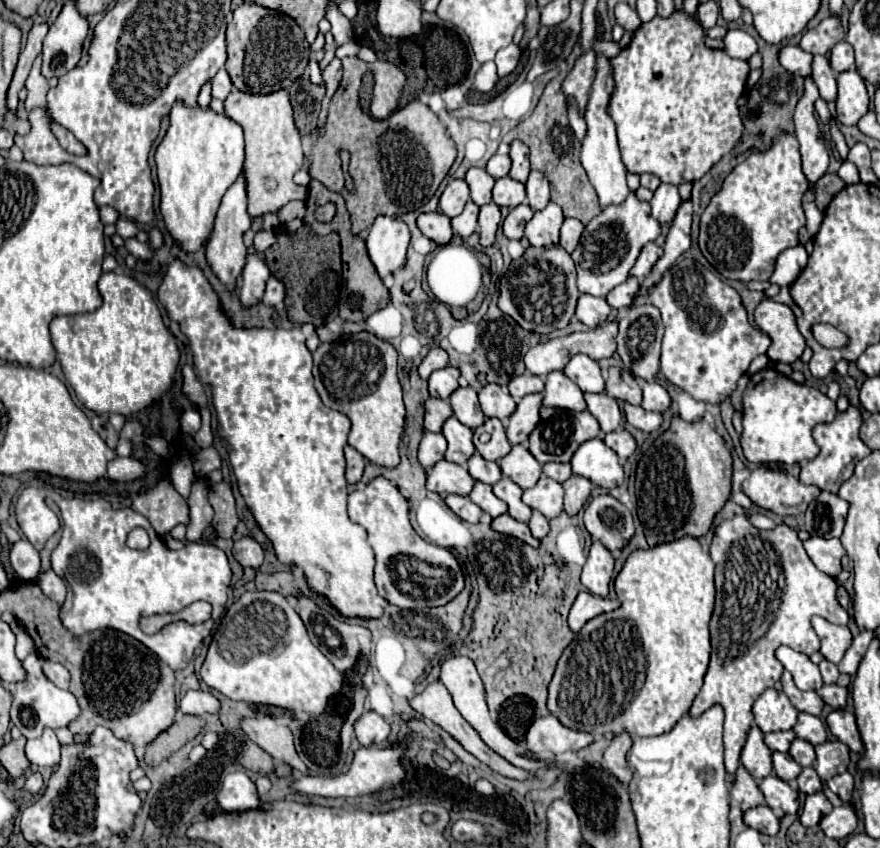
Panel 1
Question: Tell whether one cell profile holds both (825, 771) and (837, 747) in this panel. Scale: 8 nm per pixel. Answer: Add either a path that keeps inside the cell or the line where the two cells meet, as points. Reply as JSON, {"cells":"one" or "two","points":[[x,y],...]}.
{"cells":"one","points":[[831,761]]}

